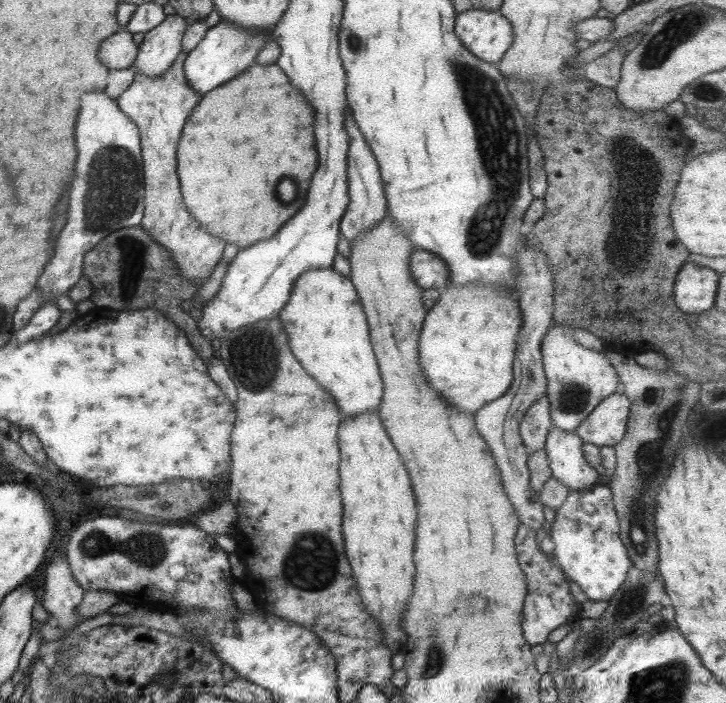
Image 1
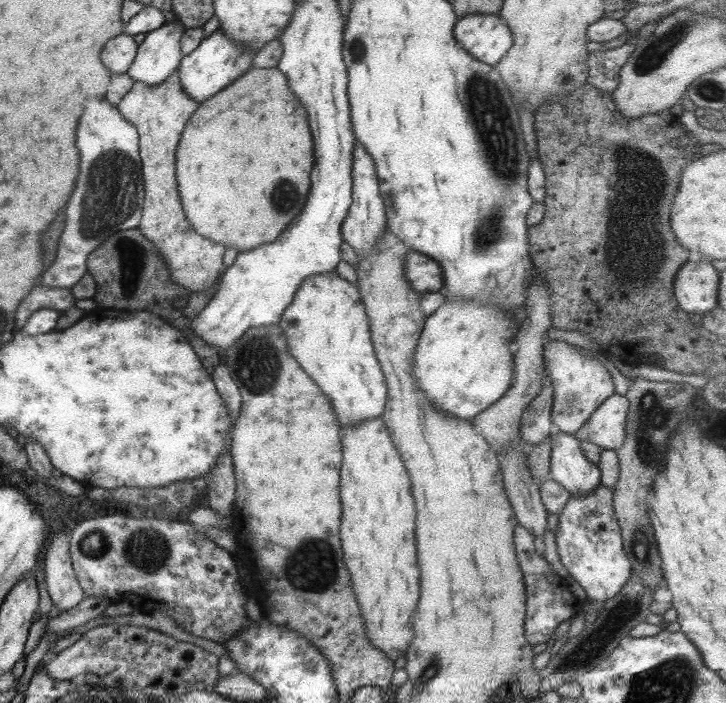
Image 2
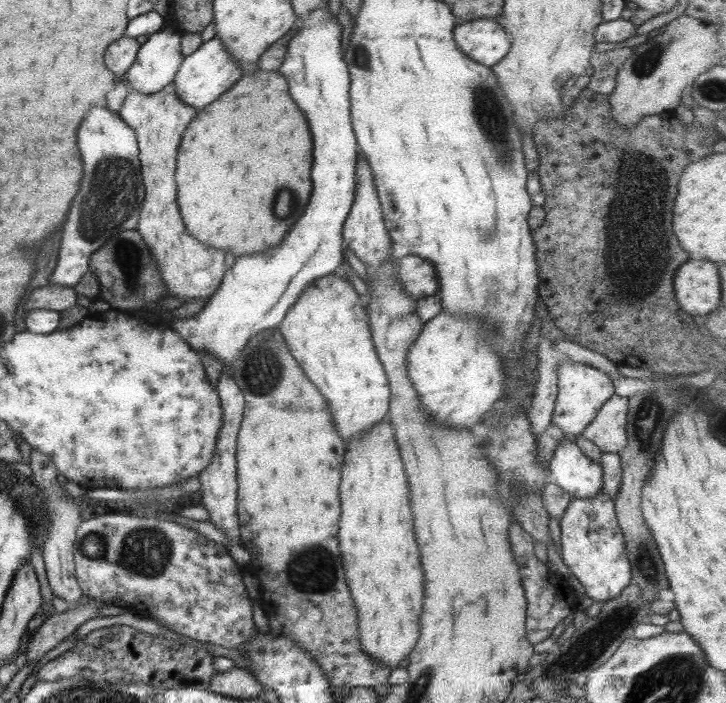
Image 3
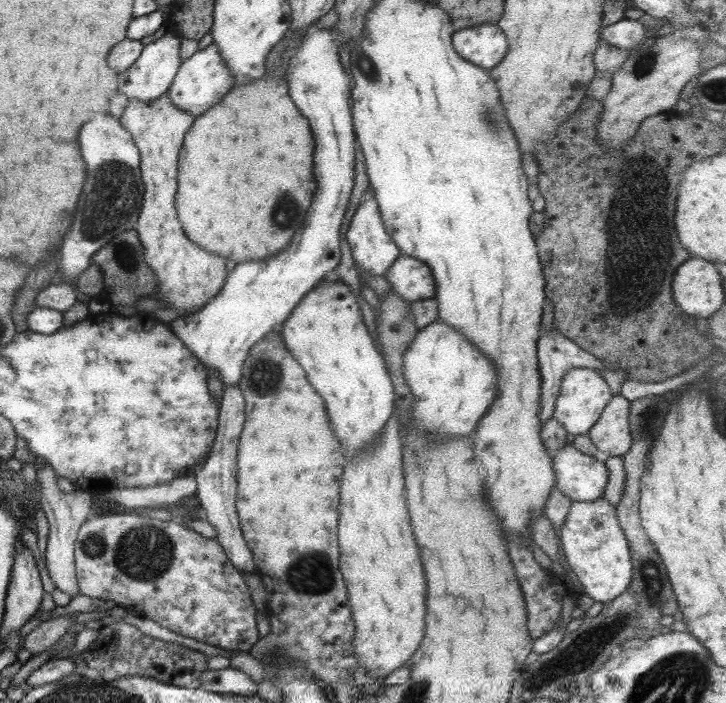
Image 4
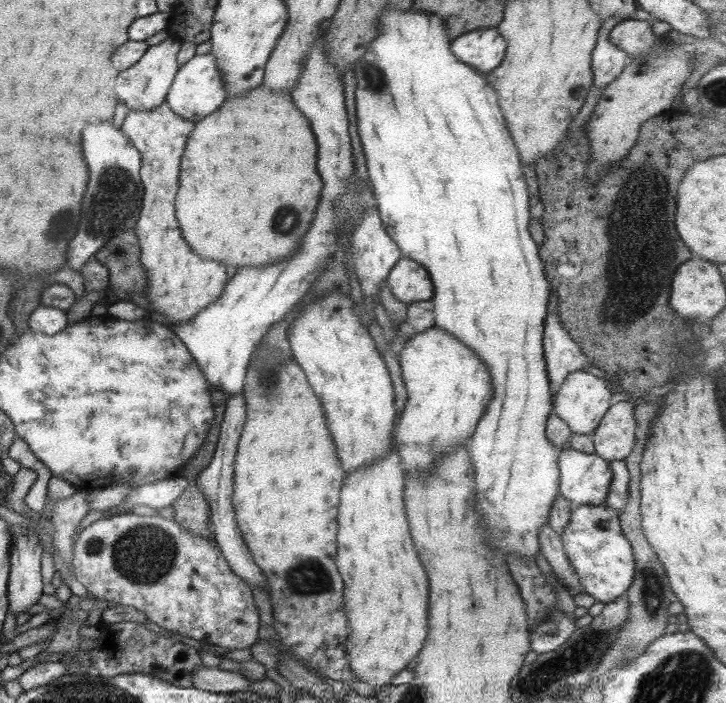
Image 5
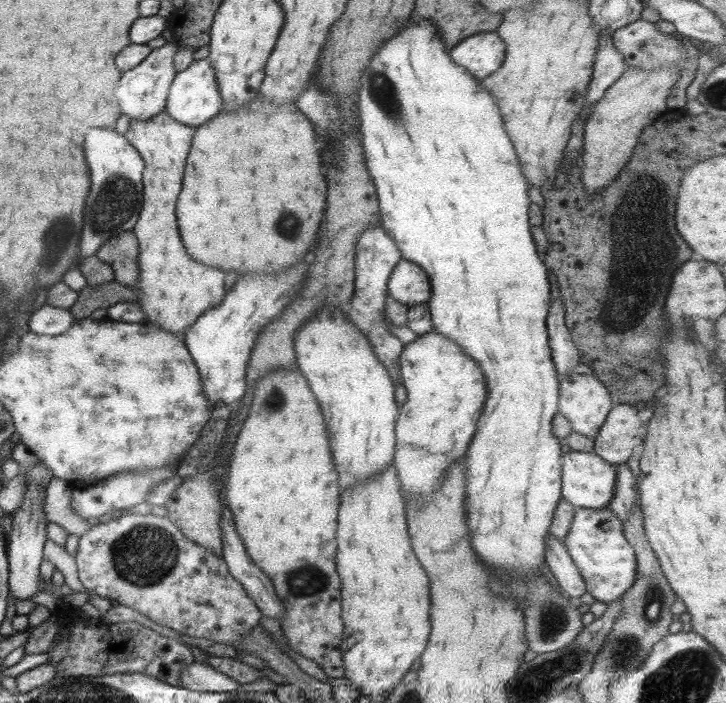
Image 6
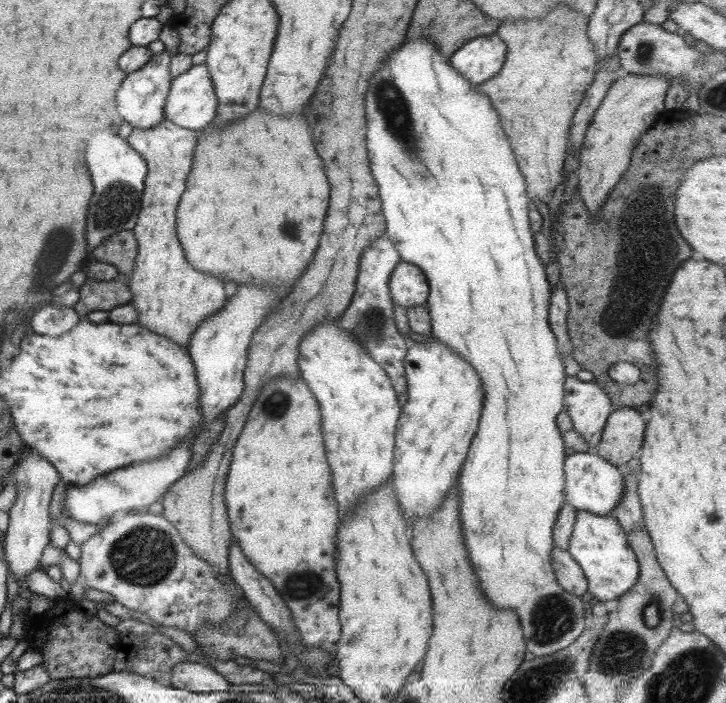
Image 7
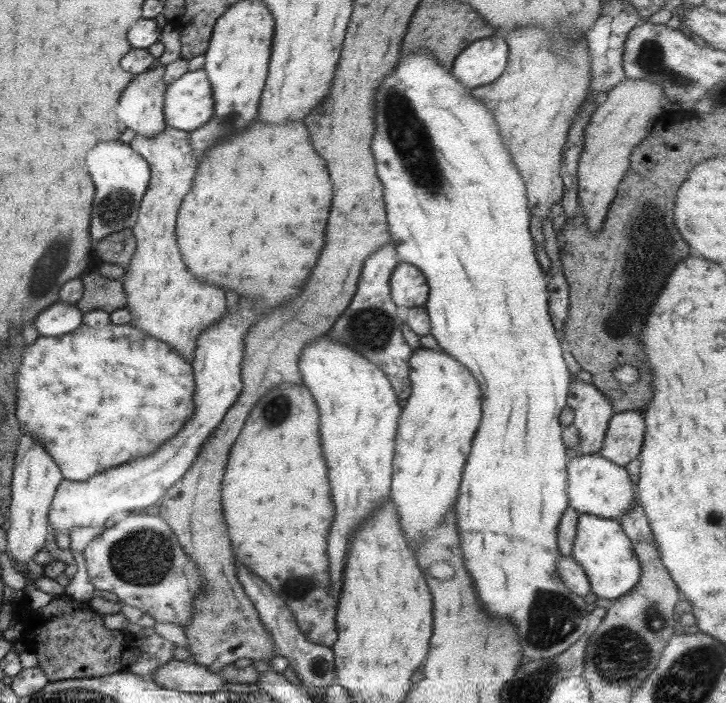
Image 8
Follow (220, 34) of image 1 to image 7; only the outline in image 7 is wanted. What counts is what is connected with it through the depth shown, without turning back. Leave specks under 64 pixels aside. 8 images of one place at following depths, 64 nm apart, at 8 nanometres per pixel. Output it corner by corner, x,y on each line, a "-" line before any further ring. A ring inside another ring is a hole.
205,63
191,65
185,72
171,79
166,96
164,117
173,124
192,131
207,129
215,118
218,100

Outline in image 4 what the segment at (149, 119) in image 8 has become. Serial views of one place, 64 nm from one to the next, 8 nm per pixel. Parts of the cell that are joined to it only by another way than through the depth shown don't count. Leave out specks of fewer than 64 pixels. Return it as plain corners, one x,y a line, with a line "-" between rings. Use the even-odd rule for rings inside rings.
169,29
159,38
143,45
135,62
128,66
127,70
117,73
116,91
122,92
127,98
135,97
142,103
154,101
155,97
167,91
182,63
179,56
180,39
173,30

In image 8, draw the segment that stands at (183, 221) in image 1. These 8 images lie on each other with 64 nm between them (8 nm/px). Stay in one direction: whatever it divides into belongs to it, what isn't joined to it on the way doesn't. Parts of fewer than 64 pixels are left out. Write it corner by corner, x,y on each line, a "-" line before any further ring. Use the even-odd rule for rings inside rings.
167,125
150,137
135,133
128,145
147,162
150,170
147,190
141,197
135,224
130,228
135,238
135,253
118,281
124,290
125,308
131,316
129,324
168,344
192,364
196,336
227,310
223,290
191,278
177,250
177,209
190,189
197,160
189,144
189,133

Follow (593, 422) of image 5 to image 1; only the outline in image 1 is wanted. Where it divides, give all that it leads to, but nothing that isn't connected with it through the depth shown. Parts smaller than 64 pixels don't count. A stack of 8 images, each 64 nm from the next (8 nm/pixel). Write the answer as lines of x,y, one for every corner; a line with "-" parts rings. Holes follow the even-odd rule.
551,323
540,342
542,370
546,379
546,397
552,427
573,431
580,422
610,394
618,392
620,383
604,351
583,347
573,339
575,328

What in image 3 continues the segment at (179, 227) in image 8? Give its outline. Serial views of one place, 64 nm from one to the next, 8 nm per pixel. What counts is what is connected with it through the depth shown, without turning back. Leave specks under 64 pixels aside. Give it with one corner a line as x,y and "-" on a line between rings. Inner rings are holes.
258,69
244,74
239,80
225,91
225,94
220,94
219,98
216,98
213,102
207,104
202,109
196,111
195,116
189,121
189,124
185,127
182,134
181,142
179,143
176,154
176,167
174,170
174,179
176,182
176,199
177,206
179,207
179,214
181,215
183,224
188,230
188,234
191,238
197,239
197,242
201,242
203,246
209,246
215,248
215,250
221,250
223,254
226,252
234,255
235,259
245,254
261,254
261,250
267,250
267,248
273,248
273,246
279,246
279,242
283,240
283,236
287,234
290,226
296,221
296,218
302,213
301,208
303,204
307,204
307,198
309,198
312,184
309,182
309,170
311,170
311,142
312,138
309,136
309,130
307,130
307,122
301,114
301,110
295,106
295,102
291,102
289,98
289,92
287,92
287,81
285,77
277,71
262,71
-
289,192
295,196
295,206
291,208
291,212
288,212
288,205
290,200

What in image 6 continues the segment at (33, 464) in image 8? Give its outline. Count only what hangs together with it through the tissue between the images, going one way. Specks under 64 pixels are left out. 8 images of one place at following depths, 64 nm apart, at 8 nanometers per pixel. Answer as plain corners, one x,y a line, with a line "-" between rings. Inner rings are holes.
43,464
27,467
19,472
26,476
27,488
20,508
11,514
12,529
5,535
8,562
8,591
14,600
30,600
39,591
39,563
42,561
42,546
46,539
44,526
49,524
43,514
43,498
46,484
52,474

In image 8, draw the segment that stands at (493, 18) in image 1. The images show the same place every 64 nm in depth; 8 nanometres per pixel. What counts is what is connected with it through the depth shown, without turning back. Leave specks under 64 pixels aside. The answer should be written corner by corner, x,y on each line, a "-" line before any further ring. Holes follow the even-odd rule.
499,34
468,43
453,57
450,73
468,89
493,82
507,62
507,46

